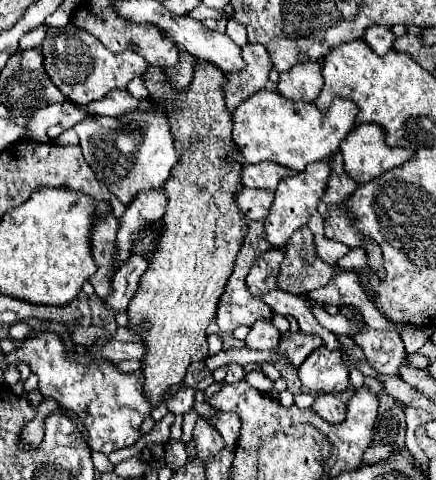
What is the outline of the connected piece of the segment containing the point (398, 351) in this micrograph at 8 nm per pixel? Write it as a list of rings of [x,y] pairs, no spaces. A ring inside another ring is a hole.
[[[364,327],[364,331],[354,337],[354,341],[362,347],[364,357],[378,373],[386,373],[386,375],[400,373],[398,369],[406,359],[406,351],[398,333],[374,331],[370,327]]]

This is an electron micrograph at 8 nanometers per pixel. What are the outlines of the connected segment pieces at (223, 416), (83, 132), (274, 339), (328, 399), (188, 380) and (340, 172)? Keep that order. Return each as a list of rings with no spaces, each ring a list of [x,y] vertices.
[[[218,413],[208,415],[208,421],[212,421],[212,427],[220,431],[222,439],[226,439],[226,445],[234,449],[240,431],[240,417],[236,413]]]
[[[126,113],[124,117],[110,119],[96,115],[96,121],[80,121],[74,127],[80,137],[80,147],[84,159],[94,171],[96,179],[104,183],[112,195],[116,195],[124,205],[150,189],[158,189],[168,179],[172,165],[176,165],[176,149],[172,149],[170,121],[156,117],[156,113]]]
[[[256,321],[244,343],[248,349],[276,349],[280,343],[280,331],[270,321]]]
[[[318,395],[312,409],[328,423],[342,423],[346,419],[346,405],[338,395]]]
[[[204,361],[200,363],[192,363],[188,367],[188,373],[182,381],[184,387],[192,387],[192,389],[198,389],[198,391],[204,391],[206,387],[210,387],[214,383],[214,377],[212,377],[212,371],[206,367]]]
[[[334,151],[328,157],[328,163],[330,163],[330,177],[328,177],[326,191],[324,191],[324,203],[338,205],[348,199],[348,195],[356,189],[356,183],[352,179],[348,179],[348,175],[344,173],[340,151]]]

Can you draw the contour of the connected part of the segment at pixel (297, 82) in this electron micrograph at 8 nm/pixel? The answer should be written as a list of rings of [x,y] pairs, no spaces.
[[[312,63],[296,65],[296,69],[280,75],[276,89],[290,101],[312,103],[322,89],[322,67]]]

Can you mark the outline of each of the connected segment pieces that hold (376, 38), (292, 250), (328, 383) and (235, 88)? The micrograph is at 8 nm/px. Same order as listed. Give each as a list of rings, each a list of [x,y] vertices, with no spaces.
[[[376,25],[376,27],[370,27],[364,31],[364,35],[360,37],[374,53],[378,55],[384,55],[386,51],[392,49],[392,41],[394,41],[394,35],[390,31],[390,27],[384,27],[384,25]]]
[[[300,227],[284,249],[284,261],[276,277],[276,287],[288,293],[310,293],[328,285],[334,277],[344,273],[338,263],[324,263],[314,245],[314,235],[308,227]]]
[[[324,347],[316,349],[298,367],[298,375],[302,385],[316,393],[340,393],[350,385],[348,367],[340,361],[340,355]]]
[[[246,43],[242,47],[242,59],[246,63],[242,71],[226,73],[228,81],[224,85],[224,99],[228,111],[234,111],[236,105],[260,91],[268,81],[268,71],[272,69],[270,55],[262,45]]]

